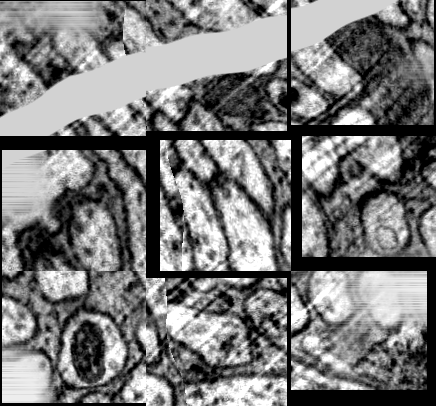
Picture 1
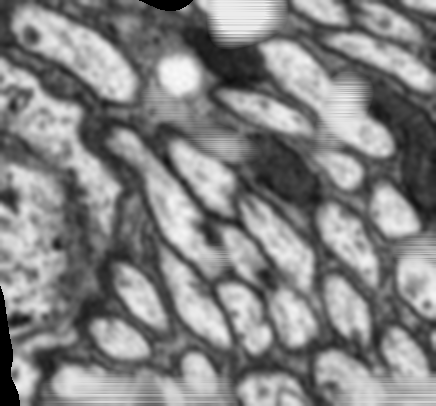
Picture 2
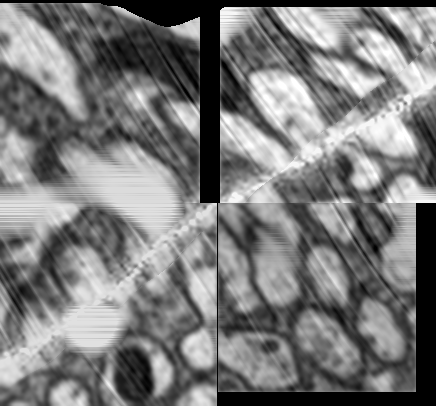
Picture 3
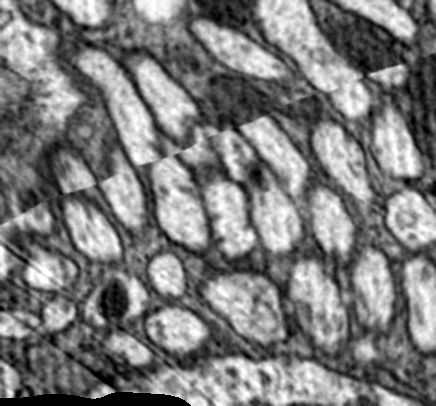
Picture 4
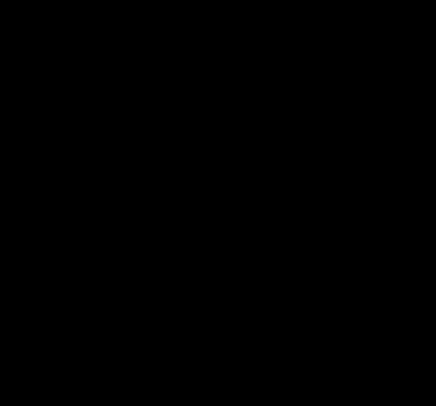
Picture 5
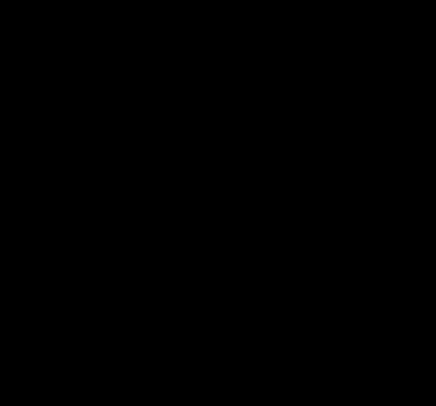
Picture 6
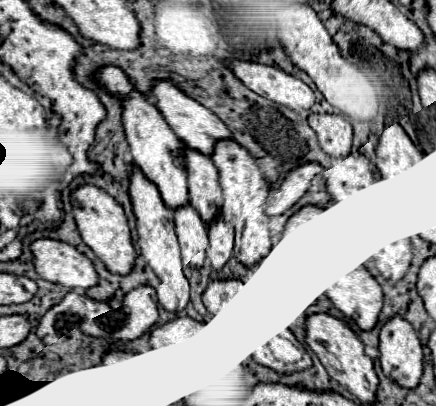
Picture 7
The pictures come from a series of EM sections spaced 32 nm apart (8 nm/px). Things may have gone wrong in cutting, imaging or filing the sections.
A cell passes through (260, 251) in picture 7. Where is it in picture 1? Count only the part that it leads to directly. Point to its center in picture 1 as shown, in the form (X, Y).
(252, 253)

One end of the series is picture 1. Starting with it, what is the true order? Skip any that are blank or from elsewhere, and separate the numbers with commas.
1, 3, 4, 2, 7

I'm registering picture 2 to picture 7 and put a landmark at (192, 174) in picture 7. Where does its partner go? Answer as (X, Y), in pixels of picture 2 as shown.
(232, 252)

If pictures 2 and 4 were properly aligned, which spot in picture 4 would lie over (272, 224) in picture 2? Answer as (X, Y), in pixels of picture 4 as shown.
(270, 133)

